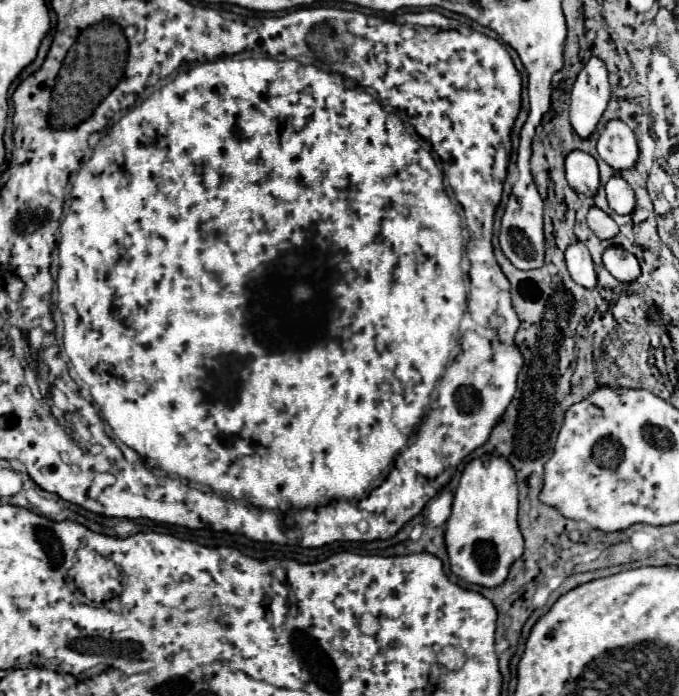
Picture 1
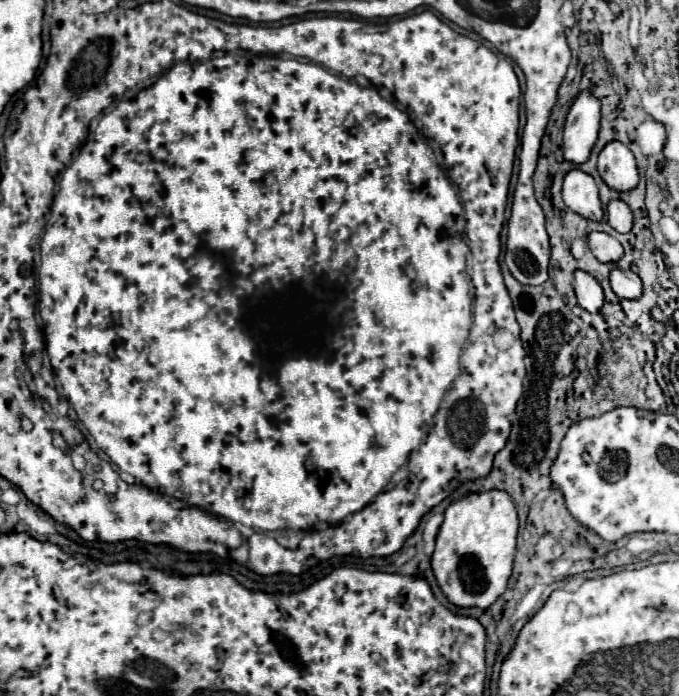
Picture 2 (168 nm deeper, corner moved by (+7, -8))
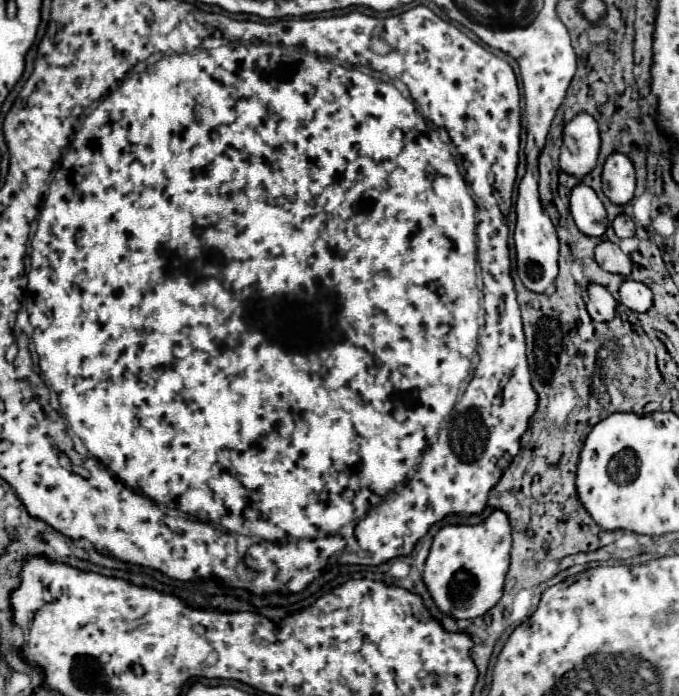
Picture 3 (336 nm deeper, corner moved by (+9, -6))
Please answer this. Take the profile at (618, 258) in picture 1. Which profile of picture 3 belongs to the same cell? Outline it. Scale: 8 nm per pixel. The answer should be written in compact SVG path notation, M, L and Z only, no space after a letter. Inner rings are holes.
M626 278L620 284L618 294L620 294L620 302L624 306L628 306L630 310L634 310L634 312L644 312L644 310L648 310L652 306L652 292L642 282Z

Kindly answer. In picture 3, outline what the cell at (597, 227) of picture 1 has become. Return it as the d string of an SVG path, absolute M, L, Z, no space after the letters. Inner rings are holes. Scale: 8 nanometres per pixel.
M602 240L602 242L596 246L594 258L596 258L596 262L600 264L600 268L606 270L606 272L614 272L614 274L628 276L630 270L632 270L632 260L630 260L630 256L624 254L618 244L608 242L608 240Z

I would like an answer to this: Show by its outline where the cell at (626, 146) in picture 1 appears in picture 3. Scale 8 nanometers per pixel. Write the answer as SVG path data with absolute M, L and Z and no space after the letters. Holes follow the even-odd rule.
M612 152L602 170L602 190L614 204L626 204L636 190L636 176L630 158L622 152Z

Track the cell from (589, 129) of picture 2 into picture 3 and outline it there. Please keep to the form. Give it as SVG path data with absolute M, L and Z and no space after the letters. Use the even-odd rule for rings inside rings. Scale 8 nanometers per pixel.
M580 112L564 126L560 168L566 174L584 176L596 166L598 150L600 150L598 122L588 112Z

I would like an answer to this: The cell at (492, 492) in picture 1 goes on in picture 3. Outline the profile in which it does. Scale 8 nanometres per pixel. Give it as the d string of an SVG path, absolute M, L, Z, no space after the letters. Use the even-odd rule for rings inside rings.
M492 510L490 516L478 524L446 524L444 528L438 530L434 536L426 566L424 566L424 582L428 586L428 592L432 594L436 606L444 612L450 614L452 618L478 618L484 612L488 612L502 596L502 586L504 578L510 566L510 546L512 546L512 536L510 536L510 522L508 516L502 510Z

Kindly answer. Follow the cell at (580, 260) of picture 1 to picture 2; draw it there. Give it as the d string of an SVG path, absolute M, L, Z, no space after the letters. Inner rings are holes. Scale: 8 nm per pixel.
M576 272L574 274L574 290L576 290L576 298L578 304L592 312L598 314L604 306L604 290L602 286L594 280L594 276L586 274L586 272Z

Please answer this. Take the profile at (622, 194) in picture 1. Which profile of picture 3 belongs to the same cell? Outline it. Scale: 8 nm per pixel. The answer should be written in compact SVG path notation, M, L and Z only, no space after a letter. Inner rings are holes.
M618 214L612 222L612 228L618 238L628 238L634 236L634 220L628 214Z

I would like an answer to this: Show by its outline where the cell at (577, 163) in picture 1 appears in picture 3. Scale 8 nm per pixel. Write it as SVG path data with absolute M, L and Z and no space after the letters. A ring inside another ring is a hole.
M576 184L570 192L570 214L578 230L586 236L602 236L606 230L606 208L598 194L586 186Z

